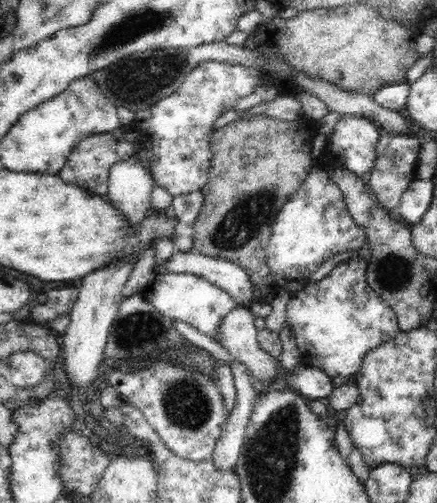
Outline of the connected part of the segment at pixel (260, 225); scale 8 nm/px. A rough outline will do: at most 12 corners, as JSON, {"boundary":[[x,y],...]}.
{"boundary":[[256,115],[213,135],[192,249],[233,261],[258,302],[265,249],[314,168],[317,120]]}

